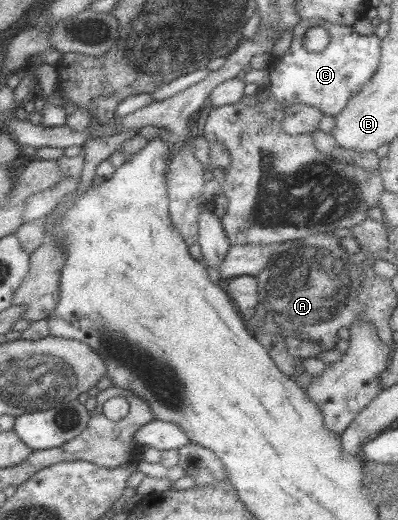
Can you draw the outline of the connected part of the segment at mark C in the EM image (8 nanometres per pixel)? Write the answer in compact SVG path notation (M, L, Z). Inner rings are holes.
M308 18L304 20L299 20L290 30L292 33L292 41L288 51L285 55L279 57L269 72L269 92L270 94L284 107L290 106L291 104L302 103L308 106L313 106L323 112L324 115L336 116L348 102L348 99L360 90L361 86L364 86L370 77L374 74L376 67L379 65L380 58L380 46L381 41L375 36L375 34L370 34L369 36L360 36L356 34L352 27L340 26L337 24L332 24L329 22L324 22L322 19L318 18ZM311 26L321 26L326 33L328 33L328 44L322 52L308 52L302 48L302 37L304 33Z

